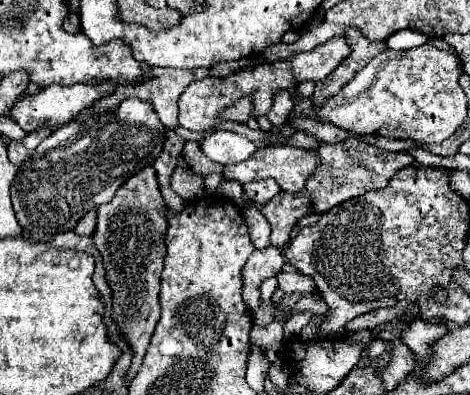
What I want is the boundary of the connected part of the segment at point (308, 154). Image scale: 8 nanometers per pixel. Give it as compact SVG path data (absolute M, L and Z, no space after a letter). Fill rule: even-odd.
M296 146L260 148L248 160L244 160L240 164L224 166L224 180L236 180L236 182L244 184L244 182L250 182L250 180L274 178L284 192L300 192L304 188L306 180L316 172L318 166L320 166L320 156L312 150L304 150L304 148L296 148Z

